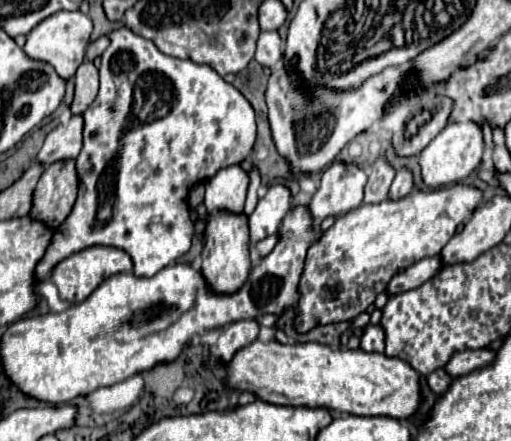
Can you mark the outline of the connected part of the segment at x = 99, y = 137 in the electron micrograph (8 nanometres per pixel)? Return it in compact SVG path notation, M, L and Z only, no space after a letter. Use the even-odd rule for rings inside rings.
M126 26L112 30L108 34L108 38L110 38L110 46L104 50L102 66L100 66L100 78L102 78L100 92L98 92L96 100L90 104L90 108L84 112L84 148L80 152L80 156L76 158L76 170L78 170L78 178L80 178L78 200L76 200L70 216L60 224L60 232L54 234L52 244L46 250L46 256L36 266L36 276L40 280L44 280L44 278L48 280L50 270L54 270L54 266L58 262L62 262L64 258L68 258L68 256L72 256L72 254L76 254L76 252L80 252L88 246L94 246L94 244L114 246L114 248L126 250L132 256L136 276L154 276L164 266L176 262L182 254L186 254L190 250L190 242L192 242L192 236L194 236L194 224L190 222L188 202L186 202L188 190L196 182L206 182L208 178L212 178L220 168L244 162L252 154L252 148L254 148L254 142L256 142L256 118L254 118L254 110L252 110L250 102L232 84L228 84L222 76L218 76L210 66L194 64L192 60L180 60L180 58L162 54L154 46L154 42L130 32Z

